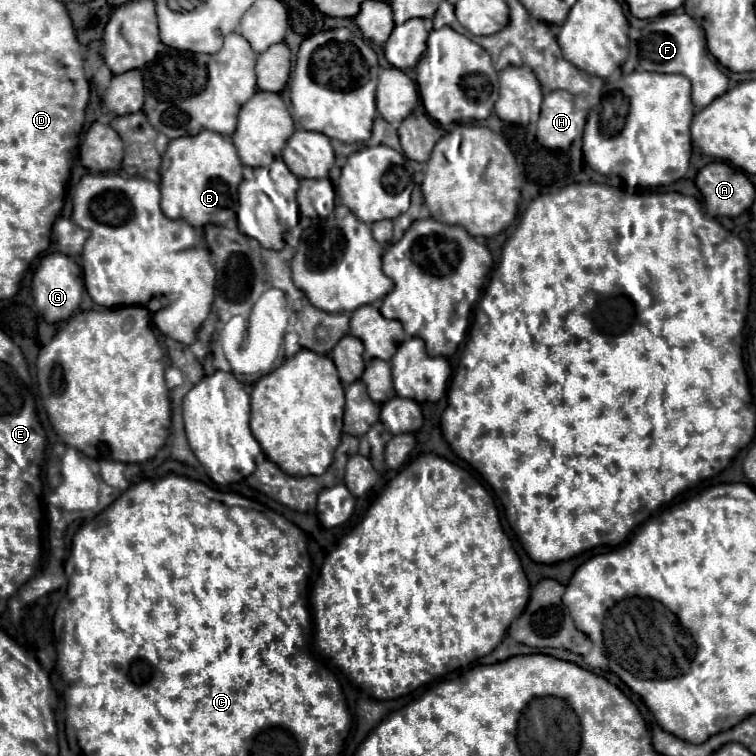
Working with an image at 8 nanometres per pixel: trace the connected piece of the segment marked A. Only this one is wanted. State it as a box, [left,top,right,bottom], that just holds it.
[695,163,755,217]

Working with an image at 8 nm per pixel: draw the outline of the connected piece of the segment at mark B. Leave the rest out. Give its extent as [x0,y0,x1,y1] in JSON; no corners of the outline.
[159,129,243,227]

